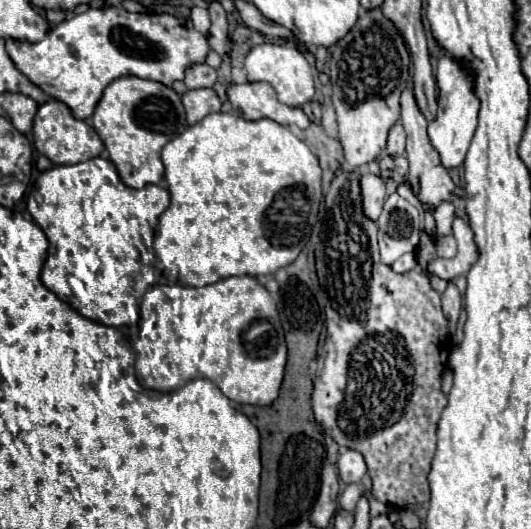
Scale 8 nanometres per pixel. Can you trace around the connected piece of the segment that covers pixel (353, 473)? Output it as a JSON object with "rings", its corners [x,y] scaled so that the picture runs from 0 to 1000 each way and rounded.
{"rings":[[[655,849],[637,864],[637,894],[640,905],[655,917],[655,913],[678,913],[689,898],[689,871],[682,864],[682,856]]]}

